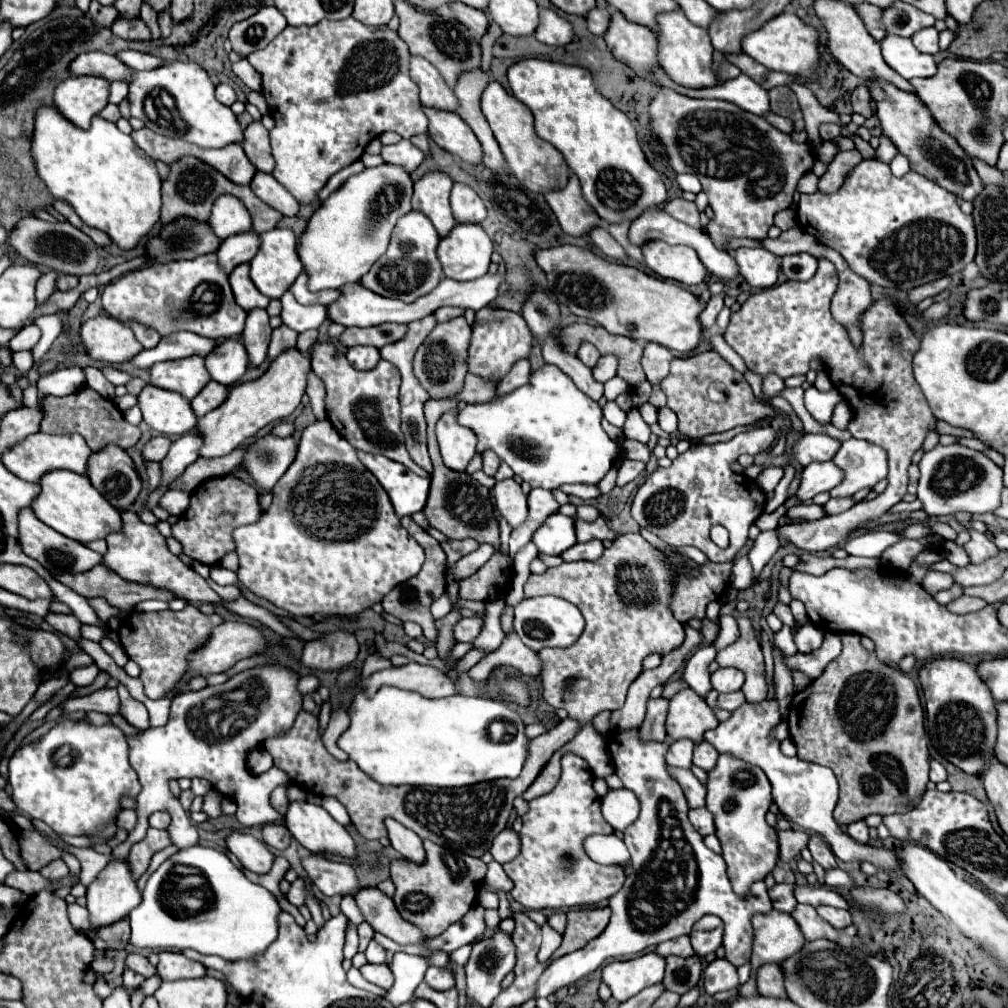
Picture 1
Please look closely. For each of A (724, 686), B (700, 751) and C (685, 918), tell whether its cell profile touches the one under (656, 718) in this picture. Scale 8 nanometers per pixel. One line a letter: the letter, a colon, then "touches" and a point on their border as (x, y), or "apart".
A: apart
B: apart
C: touches (650, 740)

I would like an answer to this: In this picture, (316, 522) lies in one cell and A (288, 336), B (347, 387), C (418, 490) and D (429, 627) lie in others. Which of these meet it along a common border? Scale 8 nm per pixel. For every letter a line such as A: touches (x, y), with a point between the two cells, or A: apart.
A: apart
B: touches (341, 434)
C: touches (379, 483)
D: touches (421, 565)

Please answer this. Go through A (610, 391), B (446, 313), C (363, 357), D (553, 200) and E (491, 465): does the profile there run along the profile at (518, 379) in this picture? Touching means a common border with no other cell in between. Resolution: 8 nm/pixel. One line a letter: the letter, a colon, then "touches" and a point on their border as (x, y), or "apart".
A: apart
B: apart
C: apart
D: apart
E: apart

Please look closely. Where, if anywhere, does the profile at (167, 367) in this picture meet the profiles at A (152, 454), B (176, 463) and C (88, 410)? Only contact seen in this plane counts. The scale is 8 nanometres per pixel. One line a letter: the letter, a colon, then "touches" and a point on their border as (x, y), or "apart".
A: apart
B: apart
C: apart

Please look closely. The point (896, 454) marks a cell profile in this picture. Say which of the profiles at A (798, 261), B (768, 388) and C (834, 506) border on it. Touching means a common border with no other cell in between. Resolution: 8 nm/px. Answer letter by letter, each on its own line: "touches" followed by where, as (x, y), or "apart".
A: touches (808, 278)
B: touches (775, 374)
C: touches (841, 512)

